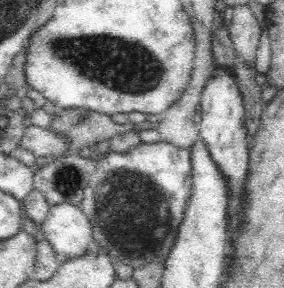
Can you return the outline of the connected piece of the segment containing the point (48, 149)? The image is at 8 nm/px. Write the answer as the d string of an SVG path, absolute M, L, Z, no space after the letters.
M28 123L19 147L30 151L36 157L47 155L58 157L68 153L67 141L61 135L54 134L54 132L50 132L50 129L42 129L31 123Z

